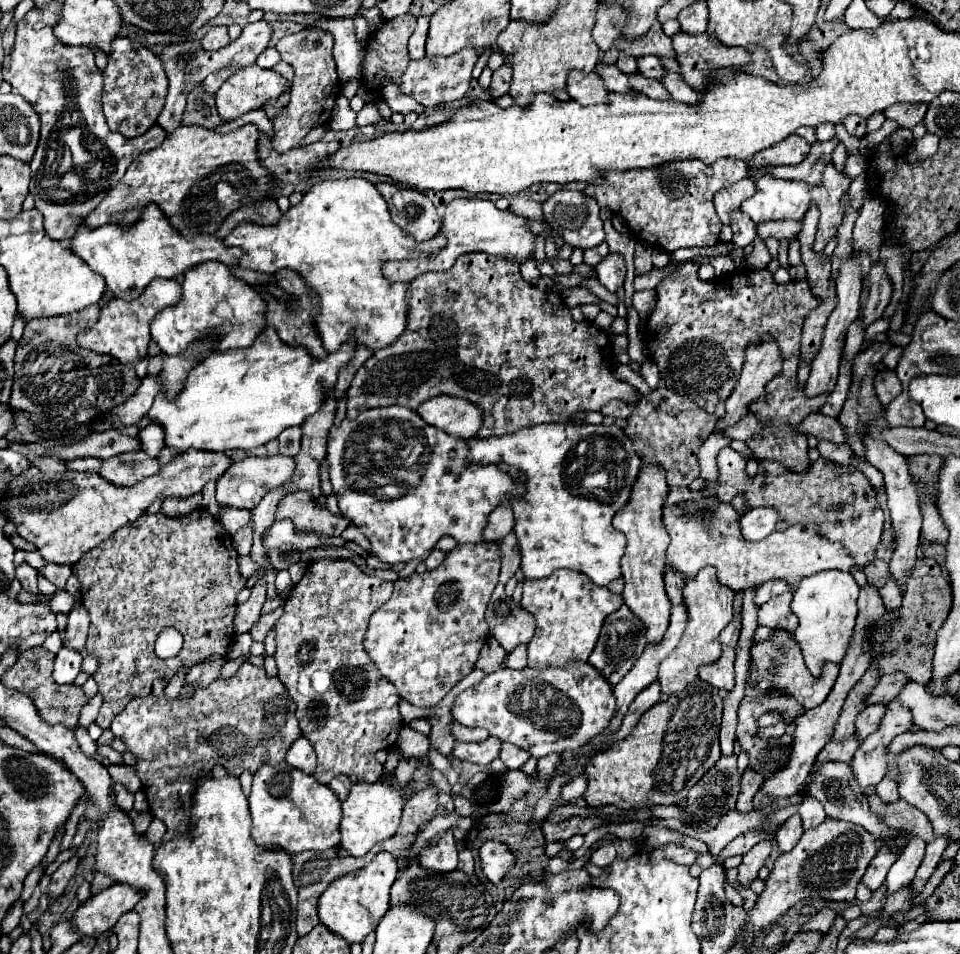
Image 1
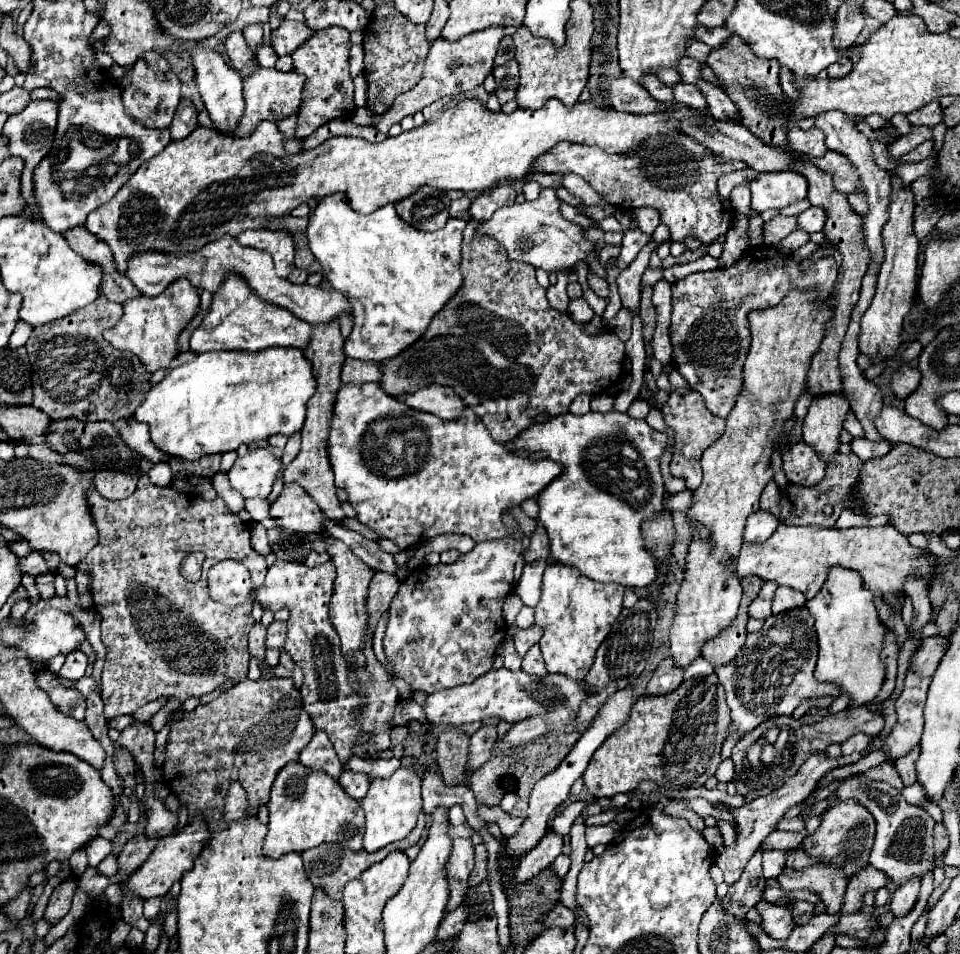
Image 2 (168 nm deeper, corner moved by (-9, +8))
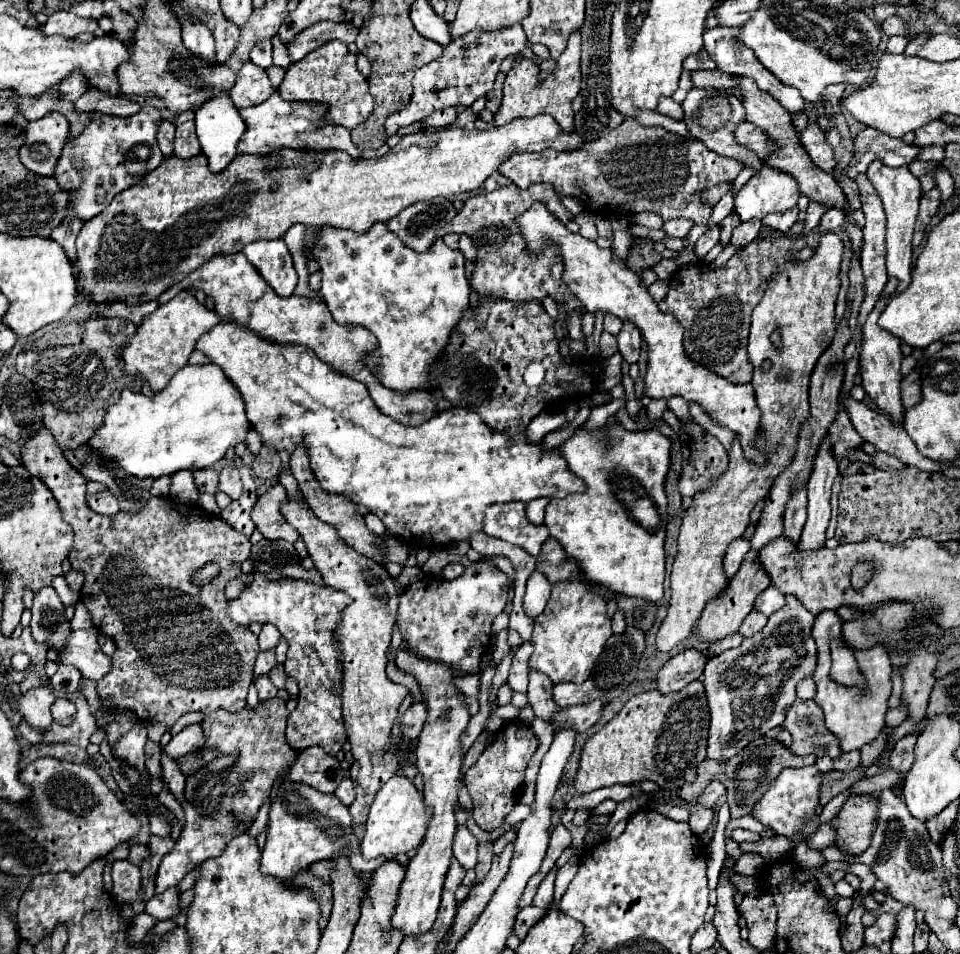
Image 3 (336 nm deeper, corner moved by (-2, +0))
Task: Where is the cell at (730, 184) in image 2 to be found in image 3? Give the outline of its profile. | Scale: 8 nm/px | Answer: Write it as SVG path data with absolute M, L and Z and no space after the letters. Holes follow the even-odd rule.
M724 182L724 184L716 184L716 186L712 186L712 188L708 188L708 190L704 190L702 192L702 196L704 196L704 200L710 204L710 206L714 206L728 190L732 188L732 184L730 182Z

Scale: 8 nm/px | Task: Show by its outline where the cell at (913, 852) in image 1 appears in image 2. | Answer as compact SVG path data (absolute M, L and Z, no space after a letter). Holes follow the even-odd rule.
M911 878L907 884L903 884L901 888L897 888L891 896L891 902L889 902L889 908L893 912L895 918L899 916L905 916L907 912L911 912L915 900L919 900L919 878Z

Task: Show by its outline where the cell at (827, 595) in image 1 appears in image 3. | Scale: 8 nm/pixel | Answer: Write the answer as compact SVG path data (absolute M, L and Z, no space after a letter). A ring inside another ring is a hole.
M824 610L816 616L816 624L812 630L812 638L816 640L816 646L818 646L818 666L814 670L814 684L816 684L814 702L824 710L826 728L840 738L842 752L850 752L874 740L884 728L884 714L888 710L886 702L892 692L892 684L890 684L892 662L888 658L884 644L878 642L872 648L854 650L858 668L862 676L866 678L866 688L844 686L832 680L830 678L830 640L842 640L842 626L844 626L844 620L834 610Z

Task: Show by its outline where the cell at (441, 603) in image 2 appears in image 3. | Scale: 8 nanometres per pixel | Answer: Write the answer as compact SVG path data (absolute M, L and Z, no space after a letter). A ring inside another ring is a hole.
M482 558L478 562L472 562L464 570L464 574L454 578L454 580L422 578L422 580L410 584L398 596L400 608L398 608L398 616L396 616L396 626L402 632L402 638L406 642L408 652L416 652L416 654L420 654L420 658L424 656L424 660L432 660L432 662L438 662L438 664L448 664L460 676L480 674L480 662L482 662L484 654L488 652L488 648L492 644L490 626L492 626L494 618L506 608L506 604L510 604L508 590L510 590L508 576L492 560L486 560L486 558Z

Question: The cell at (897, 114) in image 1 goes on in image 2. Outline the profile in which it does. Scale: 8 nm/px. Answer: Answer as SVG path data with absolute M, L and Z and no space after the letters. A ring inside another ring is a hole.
M931 102L931 104L927 104L925 108L921 108L921 110L913 112L913 114L909 114L907 118L909 118L909 122L911 122L913 126L933 128L933 126L937 126L937 124L943 122L943 116L941 116L941 114L943 114L943 112L941 112L939 102Z

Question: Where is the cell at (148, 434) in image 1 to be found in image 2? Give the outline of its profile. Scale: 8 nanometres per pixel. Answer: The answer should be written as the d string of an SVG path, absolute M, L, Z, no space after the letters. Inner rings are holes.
M159 462L153 466L153 470L149 472L149 478L153 484L159 484L159 486L169 486L171 482L171 468L167 462Z

